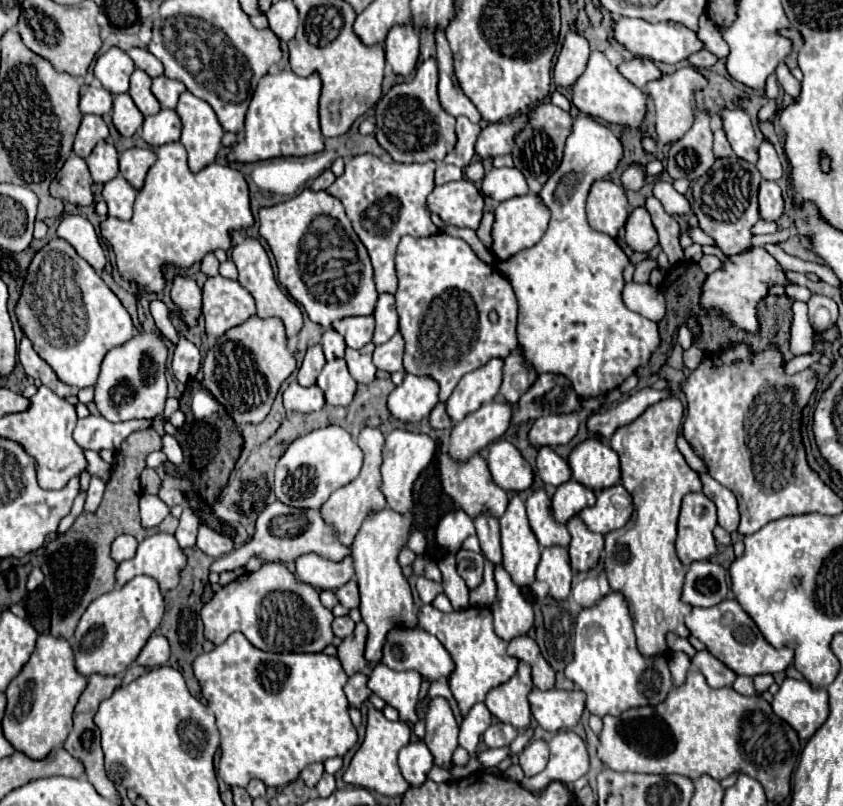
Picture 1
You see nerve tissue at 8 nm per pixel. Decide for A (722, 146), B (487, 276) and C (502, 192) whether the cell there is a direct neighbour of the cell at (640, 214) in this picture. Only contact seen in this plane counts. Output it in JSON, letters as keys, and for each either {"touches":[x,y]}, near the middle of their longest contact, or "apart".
{"A":"apart","B":"apart","C":"apart"}

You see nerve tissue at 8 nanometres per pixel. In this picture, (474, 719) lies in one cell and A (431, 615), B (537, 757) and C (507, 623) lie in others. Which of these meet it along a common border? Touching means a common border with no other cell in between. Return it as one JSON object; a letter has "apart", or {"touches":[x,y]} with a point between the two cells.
{"A":{"touches":[472,707]},"B":"apart","C":"apart"}

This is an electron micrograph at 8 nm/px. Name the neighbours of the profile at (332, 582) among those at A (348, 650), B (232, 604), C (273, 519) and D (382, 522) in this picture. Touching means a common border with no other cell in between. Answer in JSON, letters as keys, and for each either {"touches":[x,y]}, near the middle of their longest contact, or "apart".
{"A":"apart","B":{"touches":[305,583]},"C":{"touches":[321,557]},"D":{"touches":[353,566]}}

